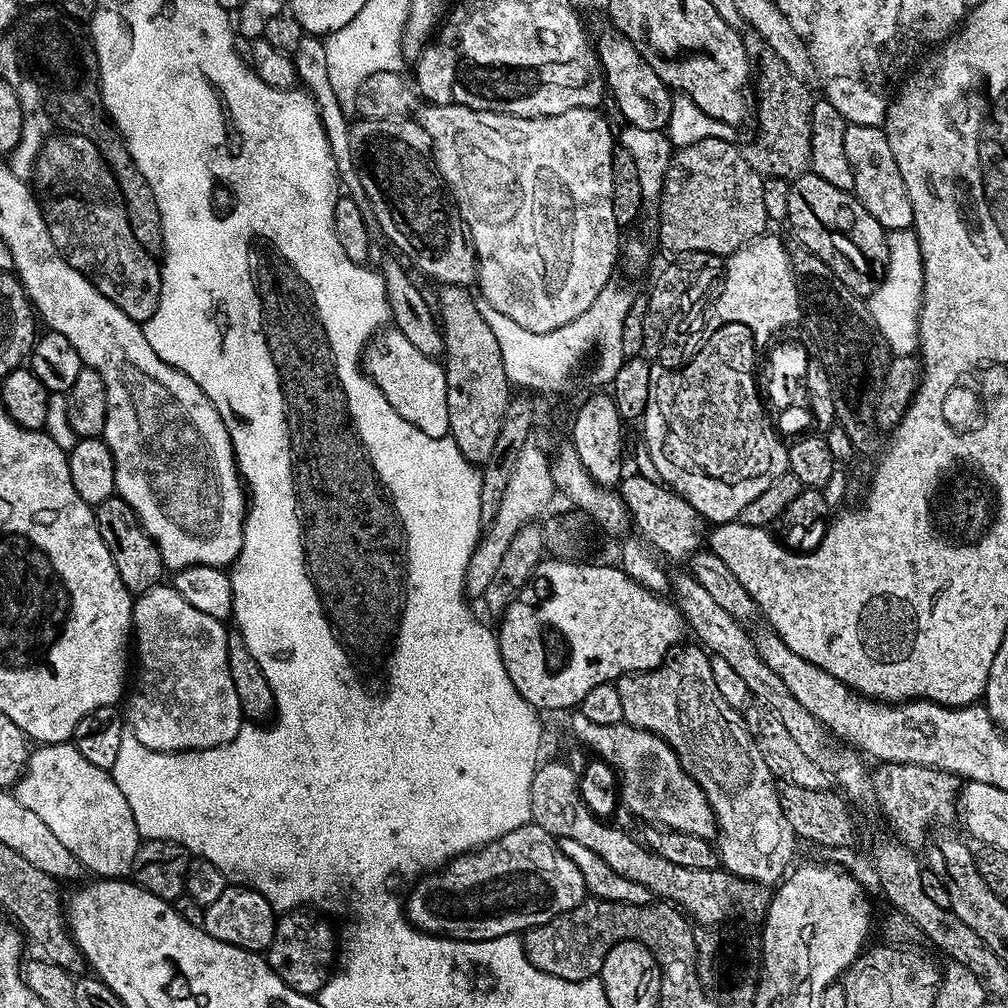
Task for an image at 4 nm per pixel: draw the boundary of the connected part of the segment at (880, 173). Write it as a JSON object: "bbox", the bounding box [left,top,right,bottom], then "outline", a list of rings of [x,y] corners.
{"bbox":[846,125,915,233],"outline":[[[851,125],[846,130],[846,158],[854,166],[854,195],[881,223],[887,233],[906,232],[915,225],[914,206],[908,197],[906,182],[902,182],[902,170],[898,170],[898,158],[890,146],[890,138],[884,128]]]}

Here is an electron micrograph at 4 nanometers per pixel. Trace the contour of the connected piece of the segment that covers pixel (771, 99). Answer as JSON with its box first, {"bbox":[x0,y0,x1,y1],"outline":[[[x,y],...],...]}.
{"bbox":[743,34,817,182],"outline":[[[757,34],[745,35],[744,45],[749,57],[754,58],[758,65],[758,75],[754,80],[754,96],[755,99],[757,96],[760,101],[757,104],[755,101],[754,104],[754,120],[760,123],[760,133],[756,136],[756,145],[753,148],[745,147],[743,154],[746,162],[765,179],[782,178],[793,182],[812,169],[812,115],[817,97],[812,96],[811,90],[808,89],[809,81],[798,78],[798,74],[794,74],[794,70],[790,70],[790,66],[786,66],[786,62],[778,58],[778,54],[764,41],[763,37]]]}

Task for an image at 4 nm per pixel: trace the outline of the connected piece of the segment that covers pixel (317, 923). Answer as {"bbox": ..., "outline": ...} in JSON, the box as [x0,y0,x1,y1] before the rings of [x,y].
{"bbox":[266,910,338,997],"outline":[[[297,910],[281,915],[276,921],[276,937],[272,949],[266,953],[268,965],[275,970],[278,978],[286,982],[298,994],[319,997],[320,991],[334,975],[338,964],[338,936],[320,914],[305,914]]]}

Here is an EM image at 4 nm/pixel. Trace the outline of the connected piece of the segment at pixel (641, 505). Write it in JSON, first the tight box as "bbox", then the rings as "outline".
{"bbox":[620,474,706,562],"outline":[[[630,474],[621,481],[620,495],[628,508],[629,515],[632,517],[635,527],[637,524],[645,540],[666,557],[676,562],[682,560],[686,562],[689,561],[703,545],[701,544],[702,532],[704,528],[706,529],[704,519],[684,500],[683,496],[677,495],[669,487],[663,487],[664,488],[644,476],[631,476]]]}

